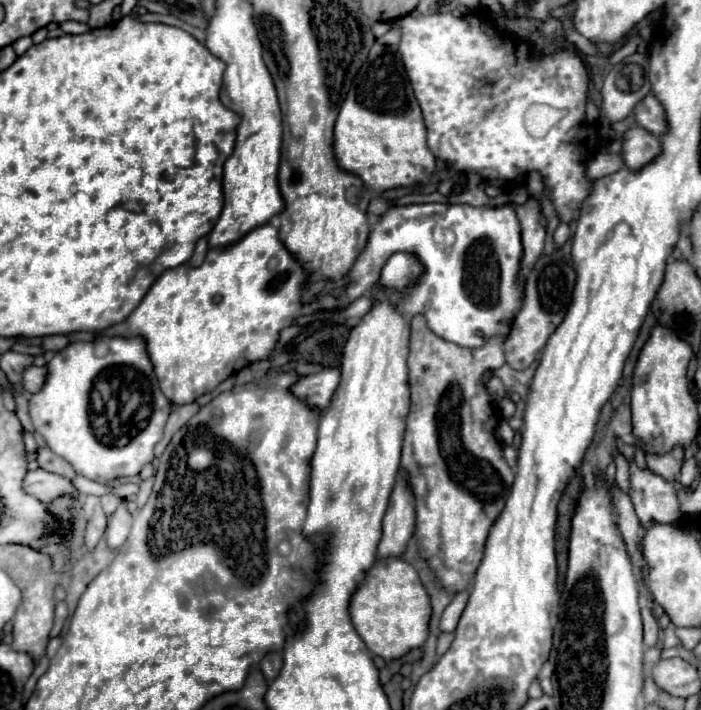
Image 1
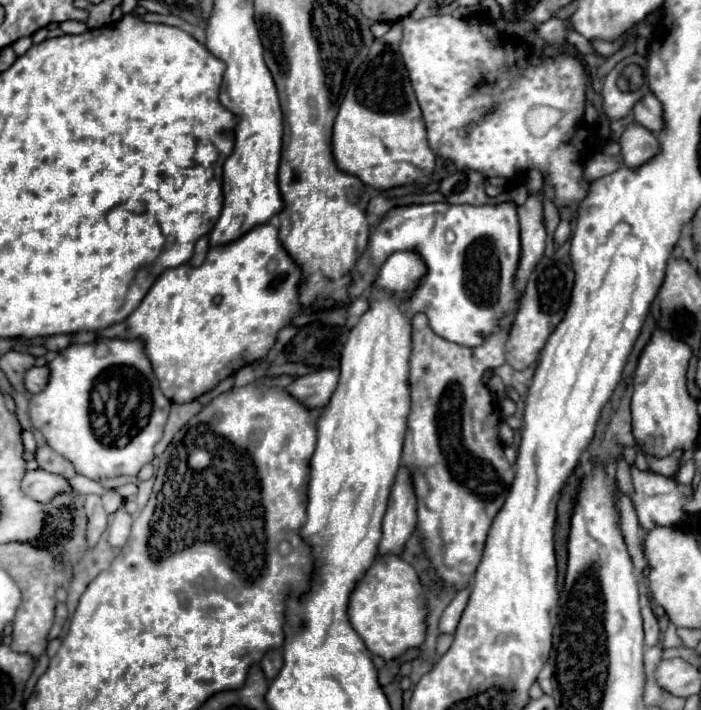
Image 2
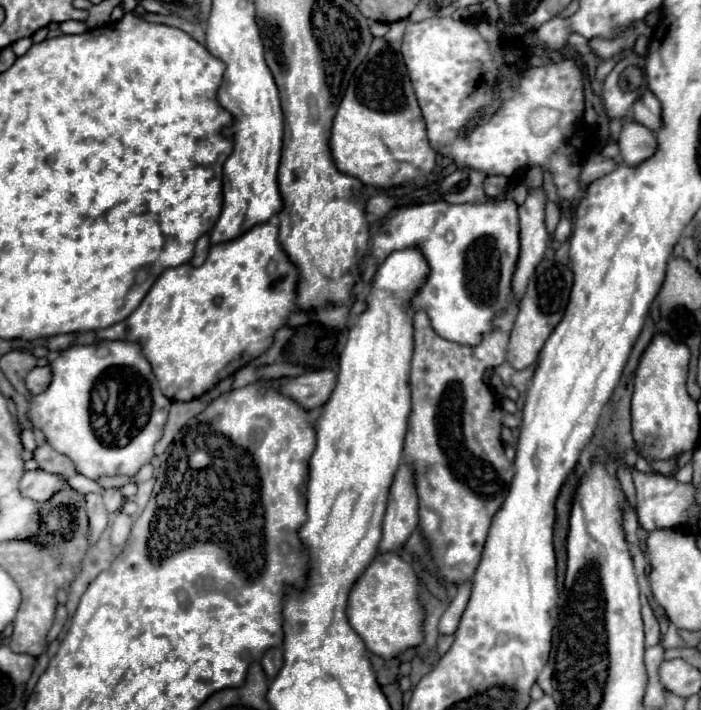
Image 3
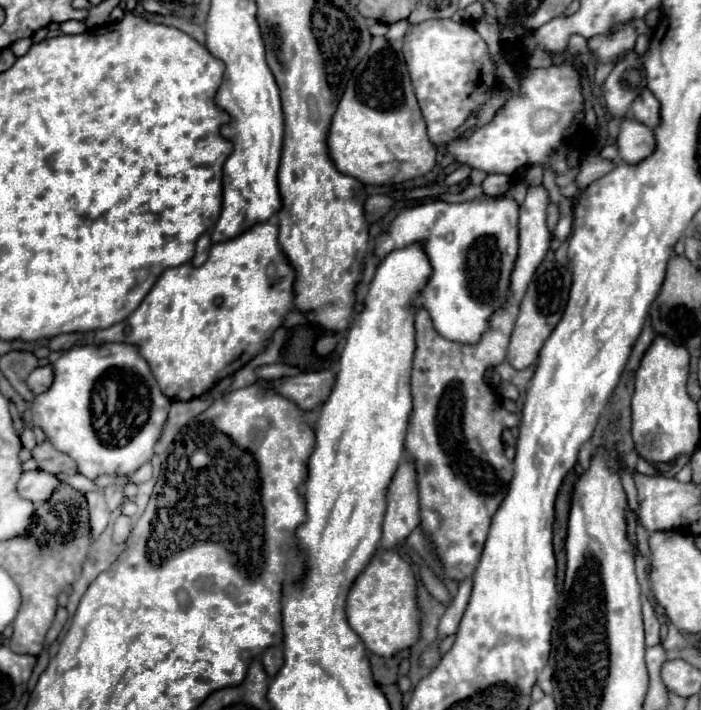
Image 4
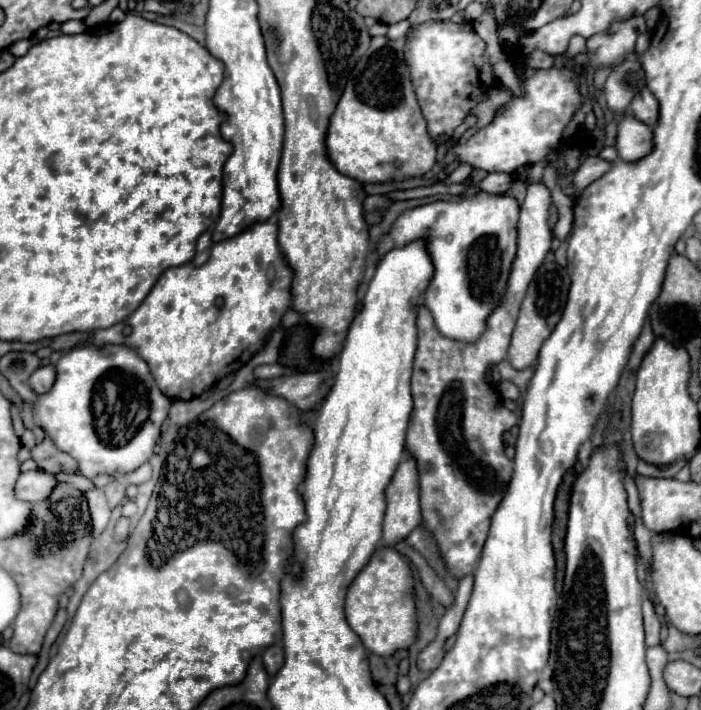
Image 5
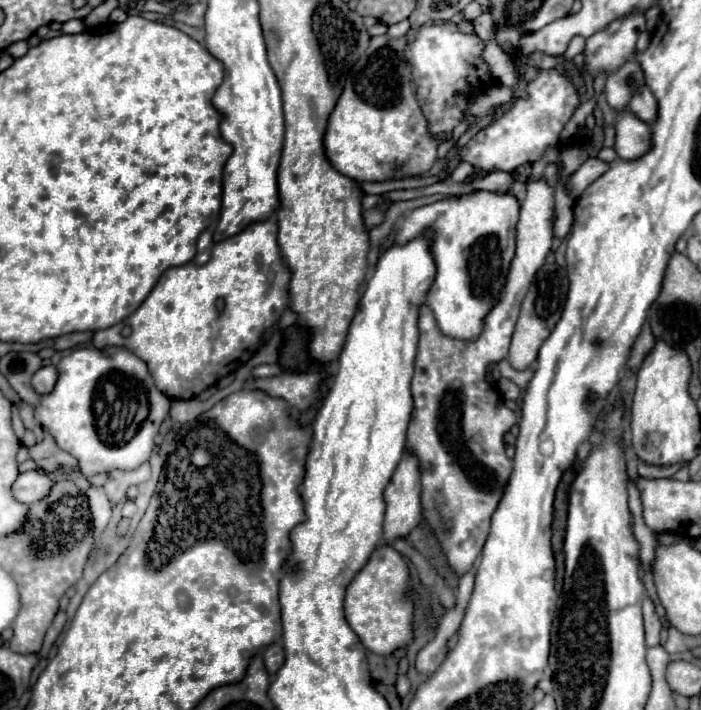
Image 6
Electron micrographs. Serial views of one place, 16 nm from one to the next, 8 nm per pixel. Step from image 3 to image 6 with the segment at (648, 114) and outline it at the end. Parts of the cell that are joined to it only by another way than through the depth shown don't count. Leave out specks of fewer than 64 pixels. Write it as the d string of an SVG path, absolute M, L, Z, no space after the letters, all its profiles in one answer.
M640 86L640 88L632 94L628 108L630 108L640 120L644 120L646 124L652 124L654 118L656 118L656 98L652 96L652 92L650 92L646 86Z

